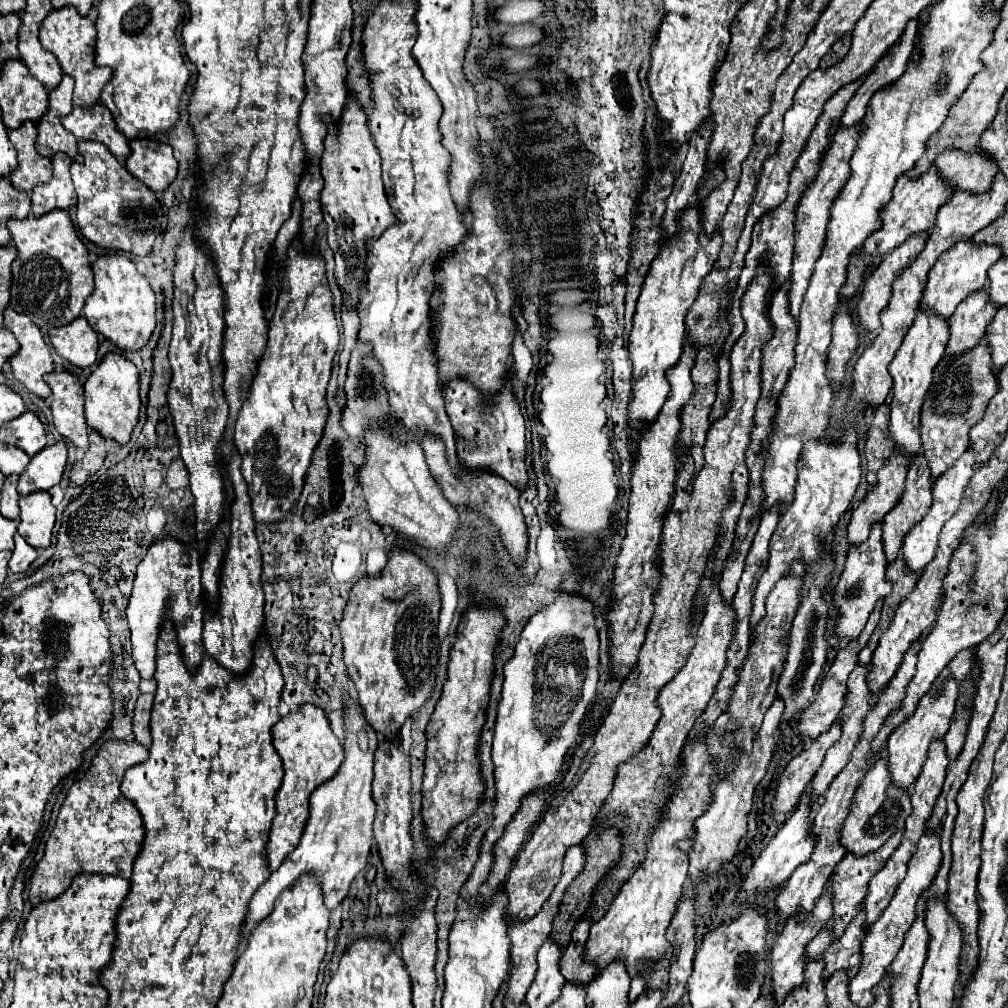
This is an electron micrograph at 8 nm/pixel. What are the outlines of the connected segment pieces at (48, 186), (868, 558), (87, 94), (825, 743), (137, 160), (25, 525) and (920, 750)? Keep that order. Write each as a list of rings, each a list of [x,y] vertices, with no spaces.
[[[55,154],[53,158],[53,176],[49,182],[39,184],[31,190],[31,212],[35,218],[47,214],[53,208],[69,208],[75,202],[73,184],[69,182],[69,164],[67,154]]]
[[[875,522],[871,526],[871,534],[865,542],[851,546],[847,552],[847,564],[845,570],[837,582],[837,586],[833,588],[833,604],[839,610],[839,614],[843,618],[839,618],[835,622],[835,634],[841,640],[841,646],[845,646],[847,642],[855,640],[861,630],[865,628],[865,622],[871,614],[871,610],[875,608],[879,598],[885,598],[891,590],[891,582],[885,578],[885,570],[887,570],[887,558],[883,552],[883,540],[881,540],[881,522]]]
[[[65,6],[59,10],[53,10],[39,28],[39,42],[45,50],[53,52],[59,60],[63,74],[69,74],[75,80],[73,88],[73,104],[75,106],[93,106],[99,100],[99,94],[103,86],[111,78],[109,68],[95,66],[93,62],[93,42],[95,42],[95,24],[91,18],[81,16],[73,6]]]
[[[837,720],[829,732],[823,732],[819,738],[815,738],[809,748],[805,748],[799,756],[795,756],[777,786],[777,796],[773,800],[773,818],[783,824],[787,818],[787,812],[791,808],[795,808],[799,804],[799,798],[803,794],[803,790],[807,788],[807,784],[813,780],[813,776],[817,774],[827,748],[837,742],[837,738],[841,736],[841,720]]]
[[[141,140],[141,142],[129,142],[131,146],[131,154],[125,160],[125,168],[137,178],[141,180],[147,188],[151,188],[153,192],[163,192],[171,186],[171,182],[177,176],[177,158],[173,156],[173,148],[169,144],[163,142],[155,142],[155,140]]]
[[[33,492],[19,498],[19,534],[33,548],[47,548],[55,526],[55,506],[49,492]]]
[[[949,676],[945,678],[941,684],[935,684],[935,688],[931,688],[919,702],[915,712],[893,730],[893,734],[887,740],[887,756],[889,756],[889,770],[891,770],[891,780],[901,788],[907,788],[911,782],[915,782],[915,778],[919,776],[925,760],[927,760],[927,750],[929,750],[929,742],[935,738],[943,738],[949,730],[951,718],[955,714],[955,706],[957,706],[957,698],[959,698],[959,682]]]

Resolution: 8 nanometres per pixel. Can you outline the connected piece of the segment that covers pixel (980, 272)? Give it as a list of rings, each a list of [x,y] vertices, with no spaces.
[[[961,238],[955,242],[955,246],[951,246],[949,250],[945,250],[939,260],[935,262],[935,266],[929,270],[929,280],[927,286],[923,290],[923,298],[921,298],[921,308],[931,308],[937,314],[941,314],[943,318],[949,318],[953,314],[953,310],[957,308],[957,304],[971,292],[985,288],[987,284],[987,270],[1003,256],[1001,246],[997,244],[985,244],[985,242],[973,242],[971,238]]]

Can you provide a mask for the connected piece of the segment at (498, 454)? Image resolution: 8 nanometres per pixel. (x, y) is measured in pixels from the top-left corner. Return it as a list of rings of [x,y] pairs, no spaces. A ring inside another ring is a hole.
[[[463,378],[449,380],[445,390],[445,410],[451,420],[457,456],[461,458],[465,470],[489,470],[491,474],[507,480],[519,492],[527,486],[527,468],[525,468],[525,420],[519,412],[517,400],[513,396],[511,382],[505,384],[501,394],[493,398],[493,406],[485,406],[485,396],[479,394]]]

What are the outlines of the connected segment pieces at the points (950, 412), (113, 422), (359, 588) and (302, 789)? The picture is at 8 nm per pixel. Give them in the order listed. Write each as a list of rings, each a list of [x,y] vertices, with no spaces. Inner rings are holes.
[[[979,342],[973,350],[951,356],[945,354],[941,362],[933,370],[933,384],[927,392],[927,398],[921,408],[921,442],[923,452],[929,456],[929,468],[933,480],[941,476],[947,468],[955,464],[955,460],[969,446],[969,430],[983,418],[989,400],[995,396],[999,388],[997,370],[993,368],[993,358],[987,342]]]
[[[109,352],[85,380],[85,418],[87,424],[105,438],[127,444],[139,418],[139,372],[135,364],[121,354]]]
[[[391,550],[389,564],[377,578],[363,576],[353,588],[341,620],[341,636],[345,646],[343,662],[347,666],[349,678],[355,682],[359,692],[359,704],[367,722],[375,732],[381,732],[387,740],[395,740],[403,722],[411,718],[429,698],[435,686],[435,672],[439,662],[439,624],[441,598],[437,590],[437,576],[431,568],[415,554],[403,550]]]
[[[301,706],[299,710],[281,718],[273,726],[271,734],[273,734],[273,746],[281,756],[285,770],[283,784],[275,798],[277,816],[273,820],[267,844],[269,870],[275,872],[285,860],[285,856],[297,848],[305,824],[309,820],[309,794],[337,774],[339,766],[343,764],[343,748],[329,726],[325,712],[317,706]]]

